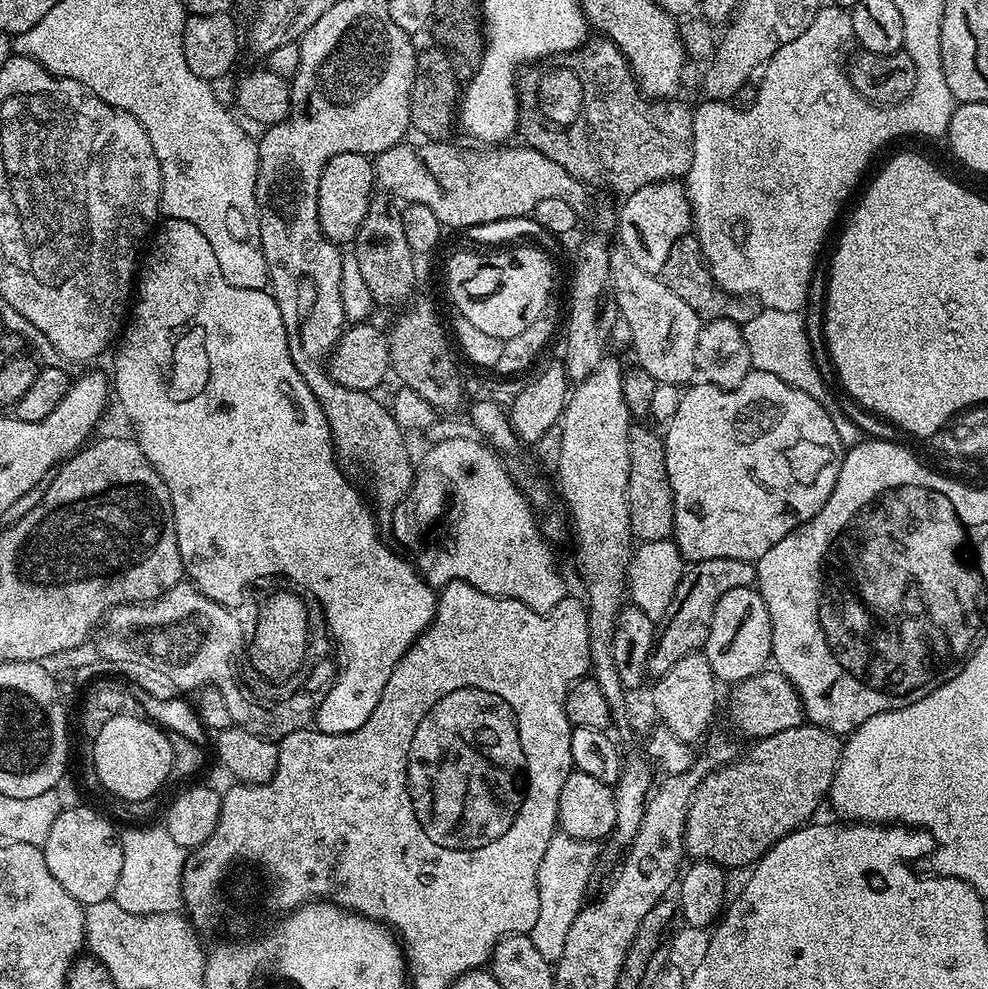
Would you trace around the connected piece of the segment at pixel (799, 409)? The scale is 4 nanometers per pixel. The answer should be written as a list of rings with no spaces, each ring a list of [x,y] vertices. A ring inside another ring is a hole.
[[[757,372],[746,374],[740,386],[734,389],[720,389],[716,385],[696,382],[687,389],[688,393],[676,404],[672,412],[672,421],[668,429],[663,429],[662,439],[666,450],[666,474],[670,478],[670,490],[674,502],[674,539],[685,561],[709,560],[710,558],[738,558],[739,560],[760,560],[774,542],[782,542],[786,534],[790,534],[798,526],[802,526],[830,498],[834,490],[834,482],[838,482],[838,470],[842,470],[842,462],[846,447],[839,440],[838,432],[832,421],[832,412],[823,403],[816,401],[800,389],[788,385],[774,374]]]

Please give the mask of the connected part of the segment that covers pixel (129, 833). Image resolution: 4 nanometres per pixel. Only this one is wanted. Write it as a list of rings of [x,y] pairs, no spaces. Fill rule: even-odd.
[[[167,827],[123,829],[120,845],[122,874],[118,874],[118,886],[114,886],[112,900],[131,914],[179,913],[182,908],[182,870],[186,863],[186,849],[170,838]]]

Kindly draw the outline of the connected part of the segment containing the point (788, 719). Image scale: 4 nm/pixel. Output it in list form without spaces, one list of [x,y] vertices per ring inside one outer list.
[[[765,670],[746,678],[742,682],[731,685],[728,696],[728,720],[744,736],[752,736],[753,741],[764,740],[767,736],[782,734],[782,730],[796,728],[799,724],[805,723],[804,703],[800,695],[794,690],[794,686],[786,679],[781,672]]]

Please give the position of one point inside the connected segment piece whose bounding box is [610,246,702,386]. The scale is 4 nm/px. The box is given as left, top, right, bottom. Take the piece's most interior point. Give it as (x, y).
(664, 330)

